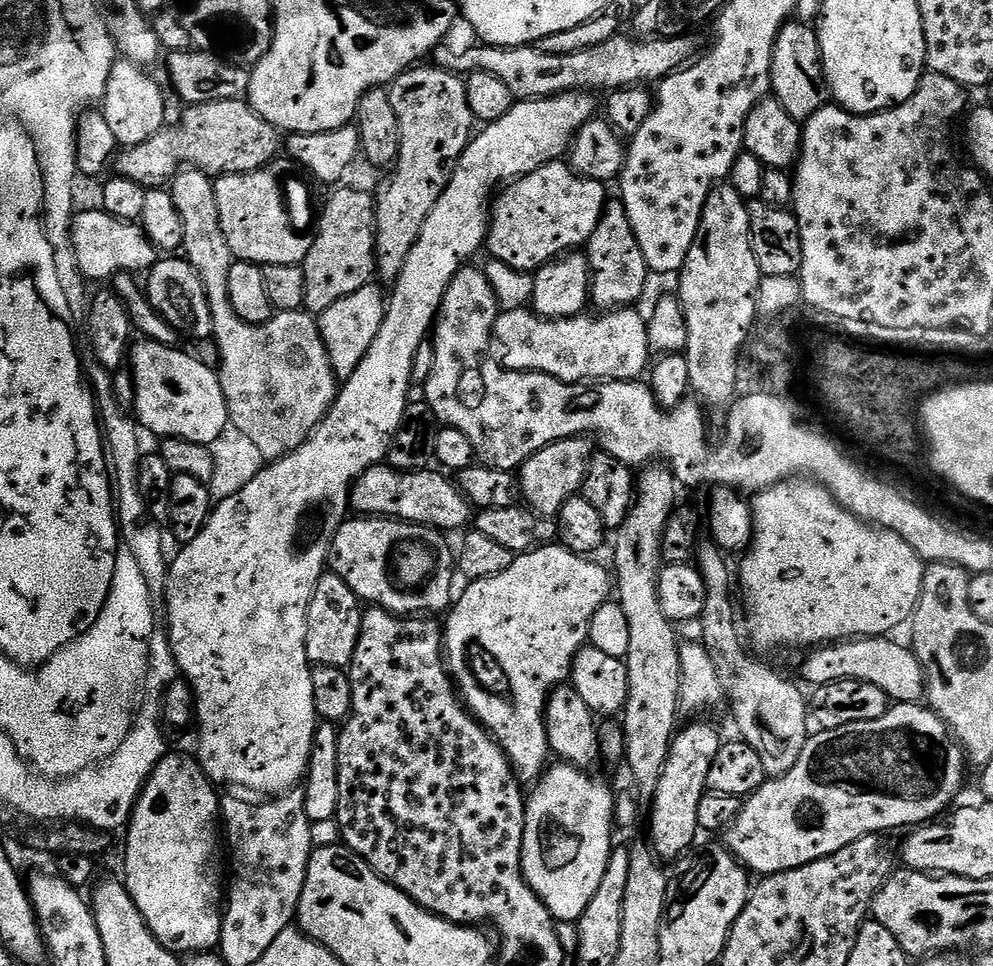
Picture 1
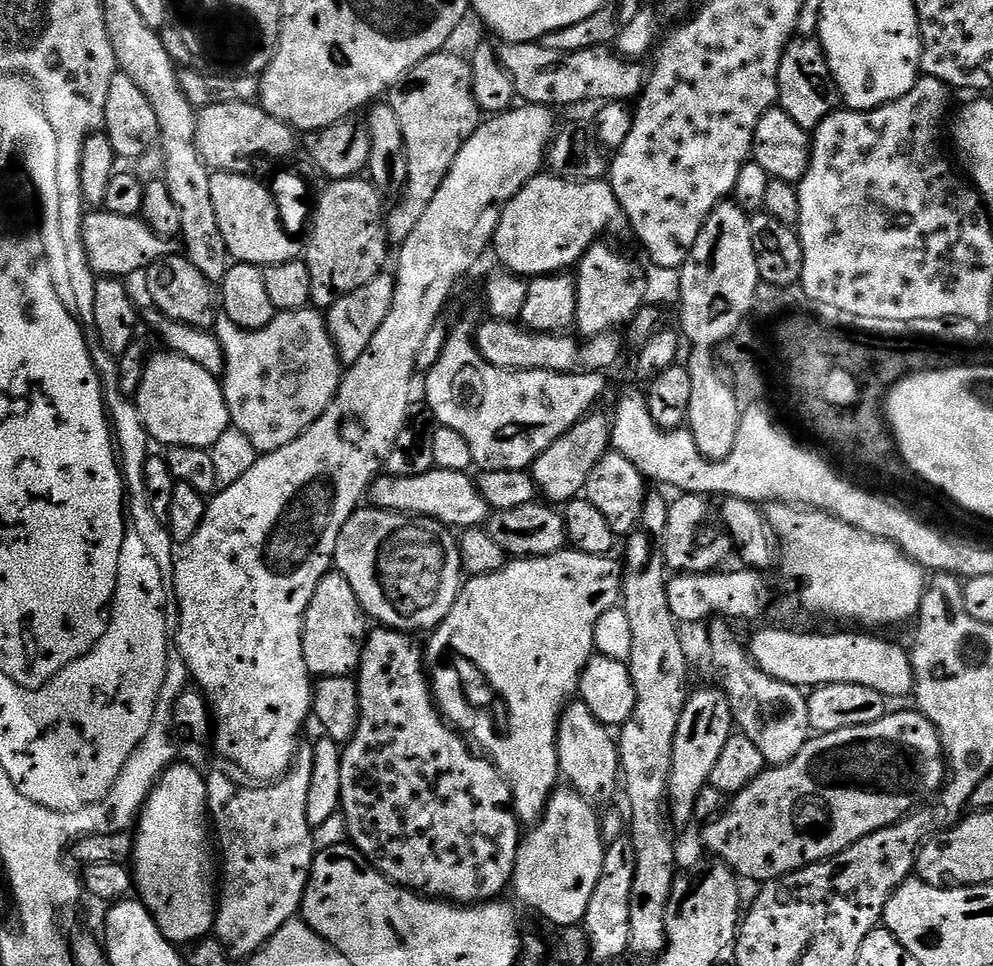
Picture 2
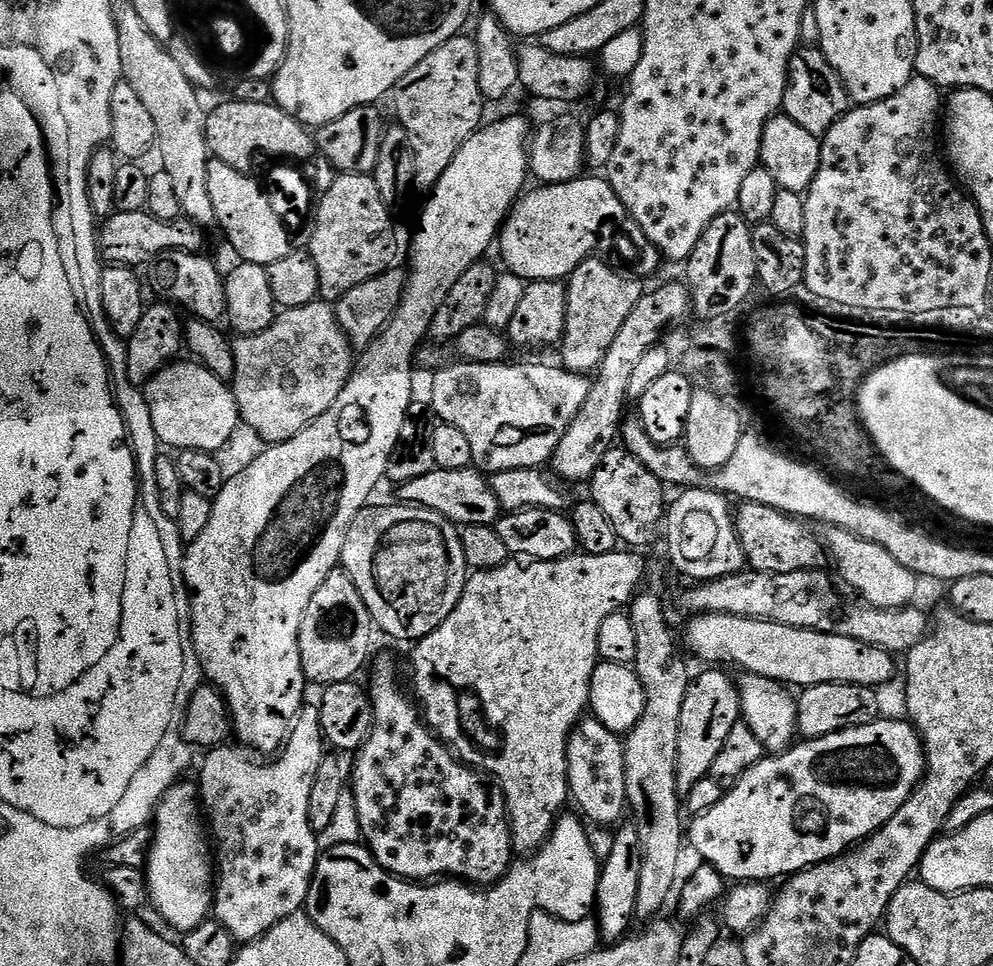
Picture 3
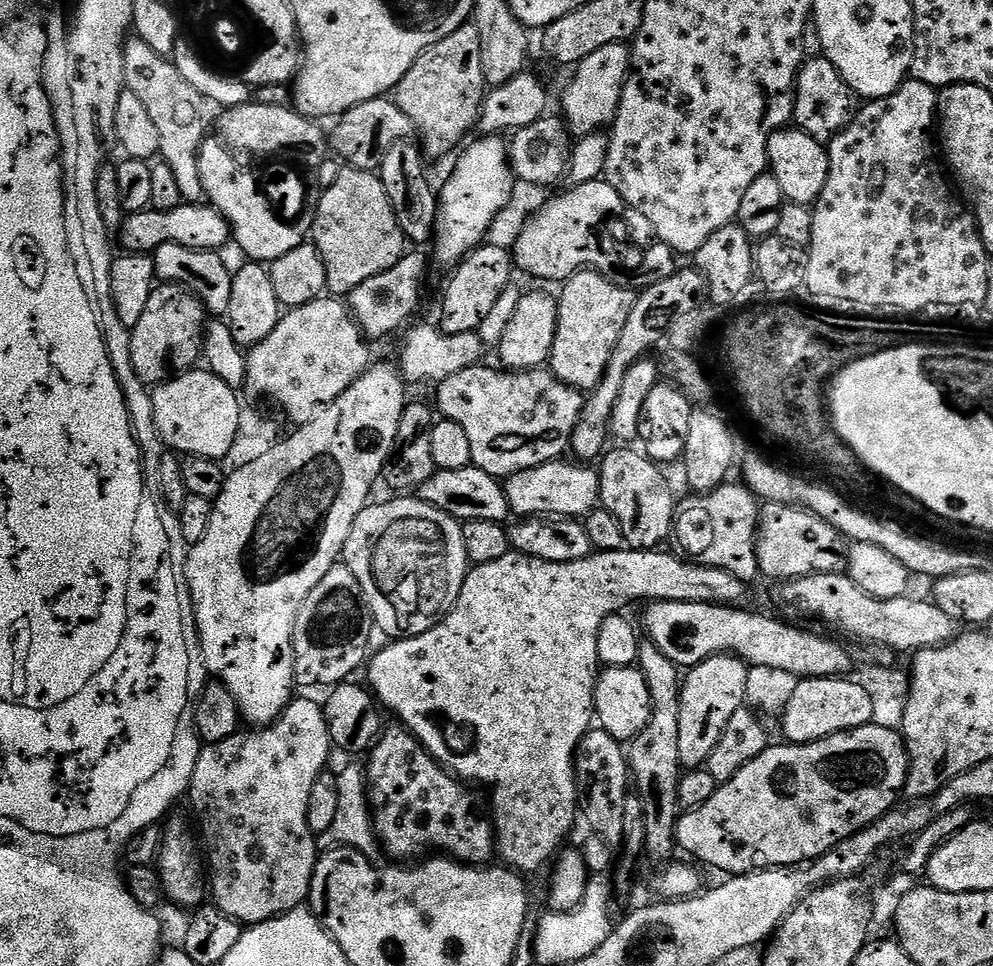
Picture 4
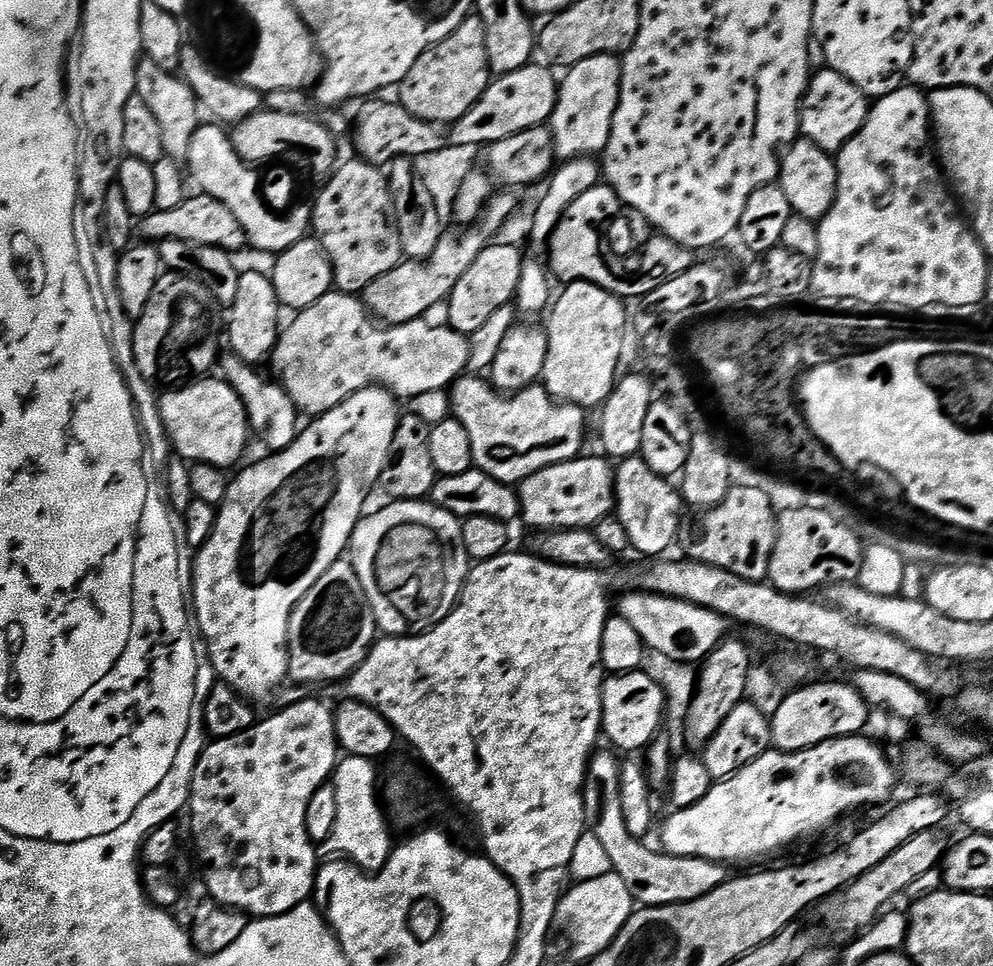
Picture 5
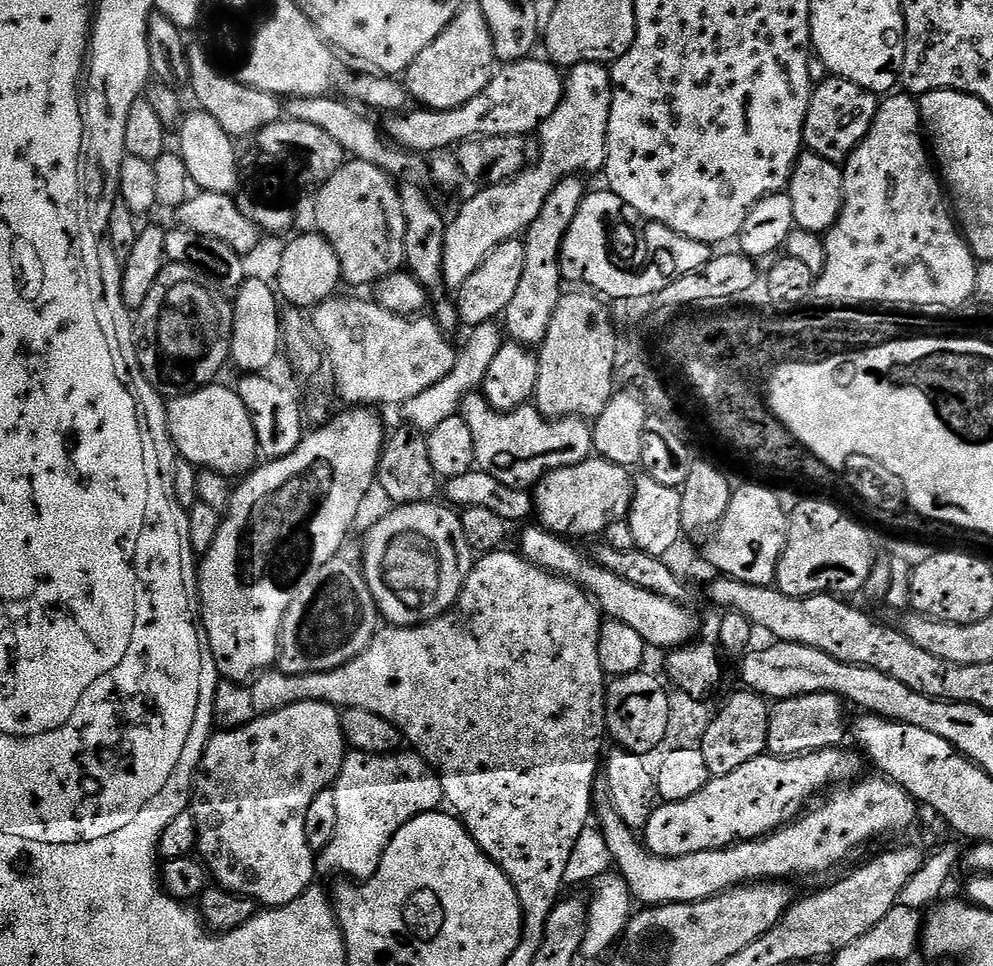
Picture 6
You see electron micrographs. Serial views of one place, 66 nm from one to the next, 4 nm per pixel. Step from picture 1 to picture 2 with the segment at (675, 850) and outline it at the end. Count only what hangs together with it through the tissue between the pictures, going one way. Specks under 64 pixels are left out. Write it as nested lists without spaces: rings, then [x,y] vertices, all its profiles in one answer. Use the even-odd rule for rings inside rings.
[[[719,687],[700,688],[691,693],[682,710],[682,718],[678,718],[678,734],[674,738],[674,758],[672,759],[672,769],[670,770],[670,782],[668,783],[668,803],[670,805],[670,820],[673,825],[693,823],[694,802],[698,799],[698,794],[704,788],[709,787],[708,779],[710,770],[714,770],[714,765],[718,763],[726,742],[734,734],[734,721],[728,695]]]

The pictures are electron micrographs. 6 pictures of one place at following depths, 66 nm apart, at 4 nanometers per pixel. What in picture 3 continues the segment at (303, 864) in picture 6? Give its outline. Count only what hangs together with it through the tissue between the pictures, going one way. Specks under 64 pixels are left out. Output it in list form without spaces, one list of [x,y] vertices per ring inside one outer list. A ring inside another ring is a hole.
[[[316,706],[301,708],[300,715],[296,717],[296,723],[292,726],[284,747],[271,757],[269,764],[263,764],[263,759],[257,758],[249,749],[243,746],[231,748],[231,743],[225,742],[219,748],[209,748],[203,753],[204,761],[200,764],[200,780],[198,779],[199,803],[206,813],[206,824],[210,829],[210,840],[214,845],[214,916],[220,921],[226,930],[241,945],[252,943],[265,936],[271,928],[278,926],[286,918],[301,911],[305,907],[308,898],[308,888],[312,884],[312,875],[316,869],[318,849],[316,846],[316,831],[310,826],[310,786],[314,786],[314,774],[318,774],[318,766],[323,762],[326,755],[326,741],[320,729],[320,709]]]

